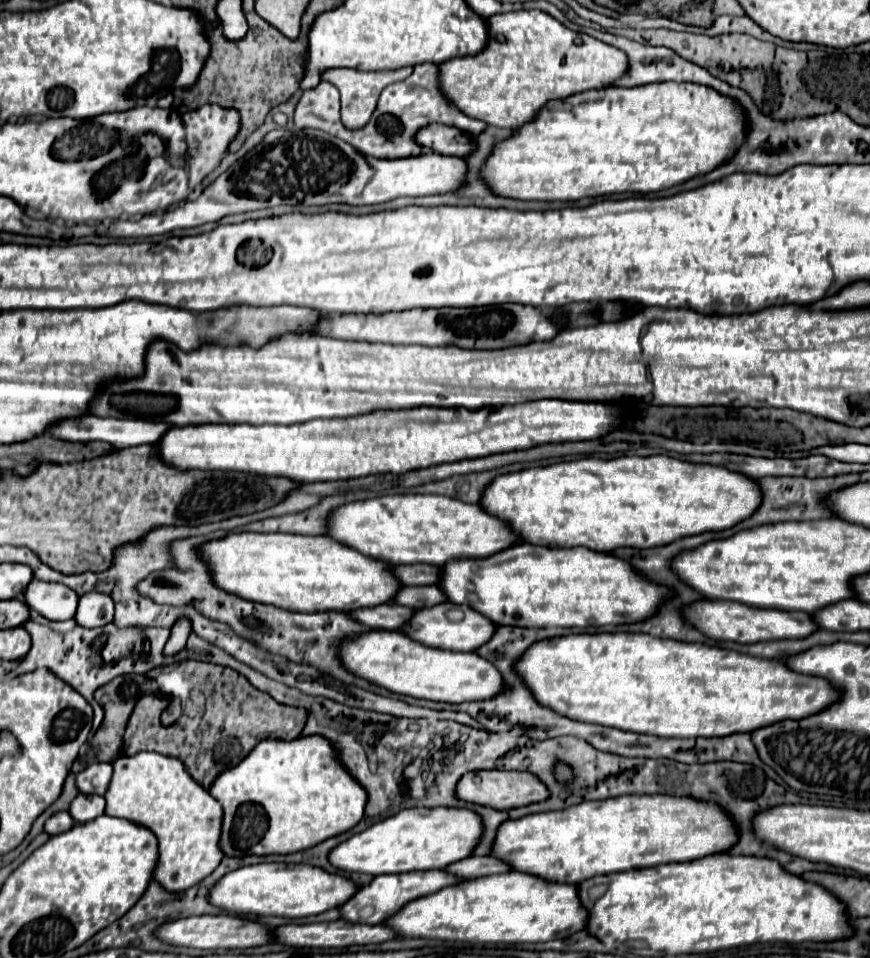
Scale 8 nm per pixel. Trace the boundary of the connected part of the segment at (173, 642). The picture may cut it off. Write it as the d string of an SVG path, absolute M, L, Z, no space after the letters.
M177 621L177 629L173 629L171 633L173 635L163 649L163 655L167 655L167 657L173 657L173 655L177 655L179 651L185 649L185 643L187 643L187 637L189 637L189 621Z

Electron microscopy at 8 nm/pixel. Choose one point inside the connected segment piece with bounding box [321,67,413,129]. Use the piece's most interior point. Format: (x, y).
(359, 90)

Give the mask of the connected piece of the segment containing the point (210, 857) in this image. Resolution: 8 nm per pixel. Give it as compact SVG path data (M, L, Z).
M155 751L117 757L105 799L105 815L135 821L157 835L159 863L153 879L163 883L169 891L189 889L189 885L213 873L225 857L219 847L223 807L191 777L185 763L177 757L165 757Z

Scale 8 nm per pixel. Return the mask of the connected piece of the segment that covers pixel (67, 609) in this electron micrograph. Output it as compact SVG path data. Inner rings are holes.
M33 579L25 591L25 603L45 619L65 621L73 619L73 613L77 609L77 595L65 585Z

